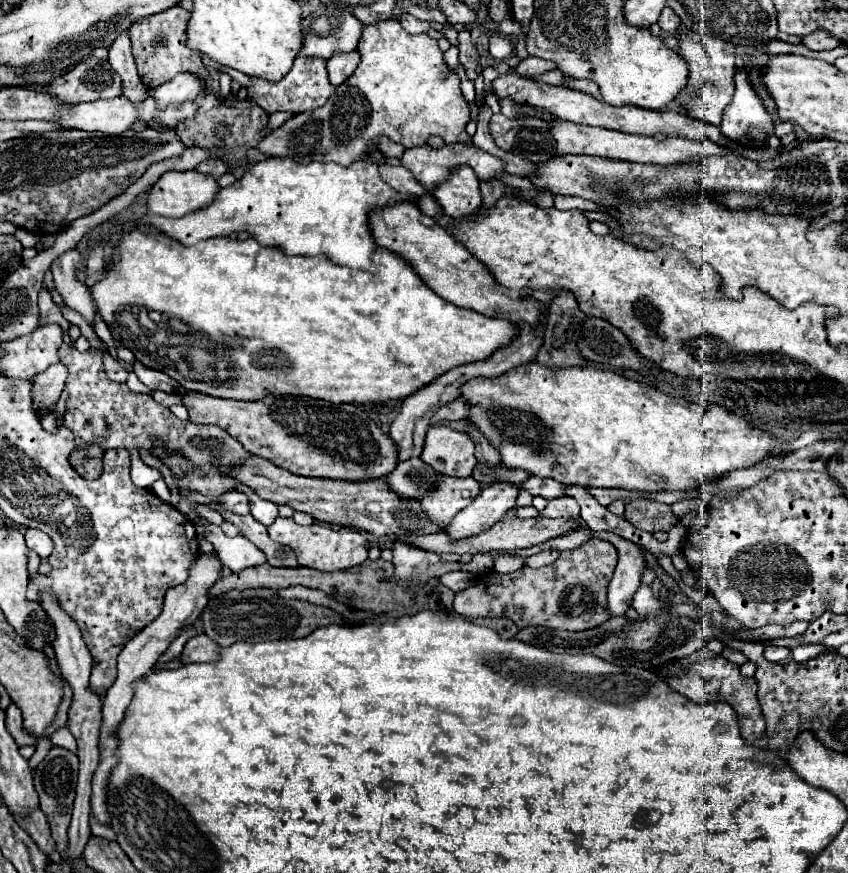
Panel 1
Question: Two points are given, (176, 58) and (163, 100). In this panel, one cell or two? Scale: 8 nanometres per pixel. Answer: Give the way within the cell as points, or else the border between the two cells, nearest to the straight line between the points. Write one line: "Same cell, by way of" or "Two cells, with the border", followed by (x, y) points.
Two cells, with the border (155, 87), (185, 71), (195, 72), (202, 78), (208, 78)

